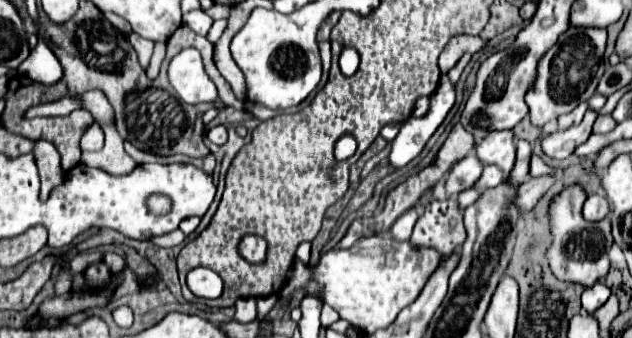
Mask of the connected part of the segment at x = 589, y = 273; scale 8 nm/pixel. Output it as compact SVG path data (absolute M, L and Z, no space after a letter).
M580 183L564 187L554 199L550 201L550 233L552 243L546 249L546 259L552 269L552 273L560 281L568 283L580 283L584 287L592 287L596 281L600 281L608 269L608 249L614 243L610 227L596 227L594 223L588 223L582 219L582 205L586 201L586 191Z

